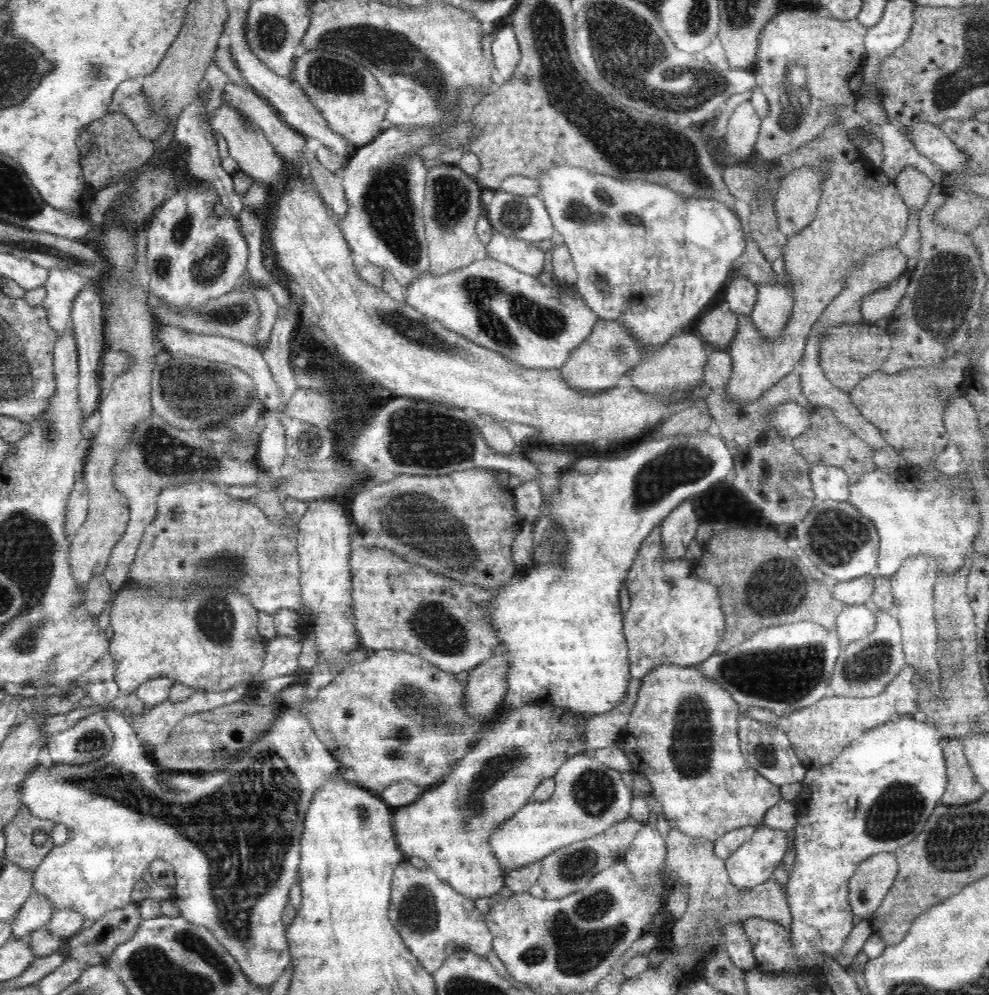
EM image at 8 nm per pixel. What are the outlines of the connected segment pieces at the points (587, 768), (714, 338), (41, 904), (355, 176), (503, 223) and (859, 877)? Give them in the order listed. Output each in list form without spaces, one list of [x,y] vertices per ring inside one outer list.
[[[591,753],[577,754],[560,766],[555,778],[555,792],[545,801],[534,801],[510,820],[505,821],[490,838],[492,851],[504,872],[542,860],[569,844],[598,836],[630,817],[636,792],[620,771],[601,764]]]
[[[724,306],[699,318],[696,322],[698,338],[711,344],[716,349],[725,348],[731,345],[732,340],[738,333],[738,316],[736,313],[726,309]]]
[[[32,893],[26,902],[23,902],[13,919],[9,921],[12,929],[11,938],[26,938],[27,934],[46,926],[54,911],[51,900]]]
[[[387,125],[376,138],[372,139],[372,142],[354,148],[353,155],[342,168],[341,177],[348,201],[348,212],[344,219],[339,219],[337,223],[339,229],[358,260],[371,262],[388,270],[405,290],[430,269],[429,244],[423,221],[428,169],[424,165],[425,160],[422,156],[418,156],[418,150],[428,146],[432,140],[434,140],[434,131],[428,127],[416,127],[406,133],[398,127]]]
[[[496,189],[487,208],[488,220],[496,233],[529,243],[552,238],[555,228],[539,196],[518,196]]]
[[[880,852],[856,866],[849,881],[848,903],[852,913],[870,919],[898,876],[898,859],[890,852]]]

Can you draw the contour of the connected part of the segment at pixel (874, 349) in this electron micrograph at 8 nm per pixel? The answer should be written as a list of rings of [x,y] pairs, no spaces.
[[[868,322],[828,327],[820,340],[819,363],[826,378],[848,393],[872,372],[882,369],[891,352],[891,335],[886,329]]]

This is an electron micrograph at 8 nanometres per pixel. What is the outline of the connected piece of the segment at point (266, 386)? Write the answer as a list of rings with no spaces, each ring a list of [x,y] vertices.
[[[170,325],[156,326],[155,338],[157,341],[157,350],[167,351],[174,357],[196,356],[196,358],[203,358],[207,361],[214,362],[227,362],[228,364],[241,368],[247,372],[252,381],[254,381],[255,398],[260,400],[267,410],[278,411],[283,402],[282,391],[278,389],[278,384],[272,377],[272,371],[268,363],[264,360],[263,353],[252,345],[244,345],[236,340],[228,339],[225,337],[218,337],[213,335],[202,335],[184,331],[180,327]]]

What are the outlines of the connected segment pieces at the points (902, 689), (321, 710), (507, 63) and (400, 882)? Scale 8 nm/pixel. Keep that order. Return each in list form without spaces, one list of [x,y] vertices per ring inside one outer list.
[[[906,663],[898,675],[878,696],[859,699],[848,696],[826,696],[816,704],[800,708],[788,716],[780,716],[778,726],[790,739],[791,747],[797,758],[807,771],[832,764],[832,760],[848,747],[852,740],[866,732],[868,728],[876,728],[892,716],[911,715],[916,712],[919,699],[918,691],[912,684],[914,669]]]
[[[384,649],[374,651],[364,662],[347,666],[328,686],[319,688],[314,700],[306,697],[308,684],[303,681],[282,690],[275,698],[305,714],[316,736],[339,765],[354,770],[359,785],[378,795],[400,780],[410,780],[424,790],[441,784],[458,761],[474,748],[480,733],[508,712],[501,706],[490,717],[469,716],[463,706],[464,689],[465,685],[456,681],[454,674],[440,670],[420,655]]]
[[[509,25],[498,29],[491,50],[496,70],[502,78],[510,79],[516,72],[516,65],[521,57],[514,29]]]
[[[407,859],[394,871],[389,919],[408,950],[432,975],[455,952],[473,952],[487,957],[493,950],[492,932],[472,898],[454,891],[429,867],[416,869]]]

